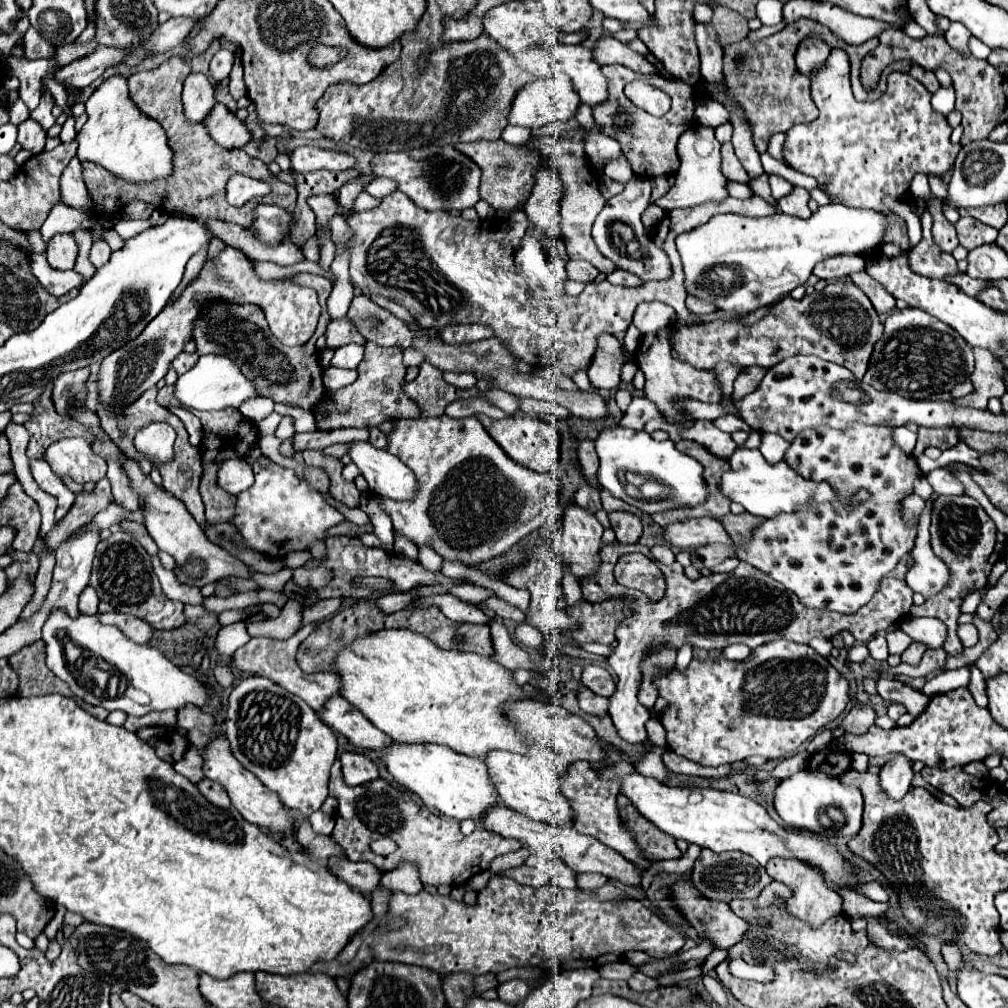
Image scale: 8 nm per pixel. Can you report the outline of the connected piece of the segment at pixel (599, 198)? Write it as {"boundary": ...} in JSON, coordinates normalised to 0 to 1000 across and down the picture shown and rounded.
{"boundary":[[[578,128],[564,132],[564,138],[535,136],[533,140],[527,142],[527,146],[537,148],[539,160],[547,160],[549,166],[555,170],[557,178],[559,178],[561,193],[559,193],[559,199],[557,199],[557,237],[561,241],[563,251],[566,253],[566,257],[584,259],[588,265],[592,265],[600,273],[608,271],[612,267],[612,263],[592,247],[592,243],[586,235],[588,219],[596,211],[596,207],[600,205],[602,199],[594,188],[594,175],[586,168],[582,154],[578,150]]]}

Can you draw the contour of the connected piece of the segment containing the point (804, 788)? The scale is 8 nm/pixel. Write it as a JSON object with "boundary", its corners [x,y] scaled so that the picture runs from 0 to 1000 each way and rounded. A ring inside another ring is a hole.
{"boundary":[[[793,765],[781,773],[777,773],[769,787],[767,787],[767,801],[771,805],[771,809],[785,820],[791,822],[801,822],[805,826],[818,826],[814,814],[813,814],[813,807],[818,805],[822,799],[828,799],[830,803],[836,805],[838,815],[834,822],[828,822],[828,826],[832,830],[846,830],[852,826],[854,822],[854,807],[856,807],[856,791],[854,785],[846,779],[836,779],[830,771],[822,771],[816,765]]]}

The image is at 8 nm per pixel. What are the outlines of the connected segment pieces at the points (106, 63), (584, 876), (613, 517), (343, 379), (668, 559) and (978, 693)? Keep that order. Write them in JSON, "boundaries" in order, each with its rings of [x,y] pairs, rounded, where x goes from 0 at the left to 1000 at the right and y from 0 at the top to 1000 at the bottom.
{"boundaries":[[[[98,45],[98,49],[94,53],[59,68],[57,80],[63,84],[72,84],[76,88],[84,88],[94,78],[98,78],[106,66],[118,64],[122,61],[122,57],[124,57],[124,53],[120,49],[106,49],[106,47]]],[[[573,866],[571,869],[572,880],[578,882],[592,882],[602,874],[602,870],[592,866]]],[[[606,507],[604,517],[606,517],[606,523],[612,531],[612,539],[632,539],[634,537],[634,533],[638,529],[638,521],[630,509]]],[[[326,364],[320,370],[320,382],[322,382],[324,388],[334,388],[334,386],[344,384],[346,380],[350,380],[352,374],[354,374],[354,370],[348,368],[348,366],[332,366],[332,364]]],[[[656,541],[656,543],[648,543],[646,549],[648,549],[648,553],[650,553],[654,559],[660,559],[660,561],[670,559],[670,549],[668,549],[664,543],[660,543],[660,541]]],[[[961,660],[961,664],[963,664],[963,678],[961,678],[963,689],[971,701],[979,701],[981,693],[979,693],[979,680],[975,676],[975,670],[971,668],[971,664],[967,664],[967,660]]]]}

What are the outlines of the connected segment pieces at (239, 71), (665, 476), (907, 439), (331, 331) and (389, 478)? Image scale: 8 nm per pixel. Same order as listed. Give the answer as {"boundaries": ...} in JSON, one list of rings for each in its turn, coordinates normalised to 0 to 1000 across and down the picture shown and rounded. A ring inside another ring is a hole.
{"boundaries":[[[[233,53],[233,64],[231,64],[231,70],[229,70],[229,80],[227,80],[227,88],[229,88],[229,96],[235,100],[237,96],[245,94],[245,86],[241,82],[241,66],[239,66],[239,59],[237,59],[237,53]]],[[[610,422],[610,424],[600,424],[592,432],[590,445],[592,445],[594,457],[596,457],[594,467],[592,467],[594,479],[608,493],[614,493],[620,499],[624,499],[624,501],[628,501],[636,507],[642,507],[644,511],[652,509],[652,507],[662,507],[666,503],[689,503],[689,501],[695,501],[701,493],[701,485],[699,485],[697,469],[695,469],[697,463],[689,455],[674,449],[670,445],[668,438],[650,438],[640,428],[630,428],[630,426]],[[620,467],[628,467],[628,469],[634,469],[634,471],[640,471],[640,473],[648,473],[656,481],[662,481],[666,485],[664,493],[662,495],[652,495],[652,497],[640,497],[640,495],[624,493],[620,489],[620,479],[614,473],[614,469],[620,469]]],[[[890,424],[888,426],[888,438],[892,439],[892,443],[898,445],[898,449],[906,449],[908,439],[910,439],[910,432],[898,424]]],[[[330,316],[326,322],[324,322],[324,344],[332,346],[332,344],[340,344],[340,342],[346,342],[346,340],[356,340],[356,342],[362,342],[362,334],[354,328],[354,324],[344,316]]],[[[364,438],[348,439],[346,451],[362,471],[366,485],[390,497],[410,497],[416,485],[412,469],[386,447],[376,447]]]]}

